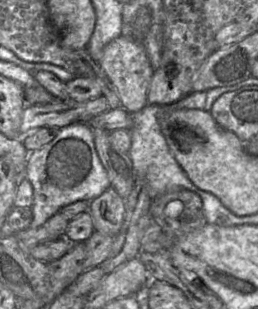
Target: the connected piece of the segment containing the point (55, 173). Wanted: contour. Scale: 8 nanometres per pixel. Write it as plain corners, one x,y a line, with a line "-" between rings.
84,122
60,128
59,134
50,143
30,152
25,177
33,187
32,221
27,229
37,229
62,207
82,200
90,202
111,187
107,172
95,148
93,130

